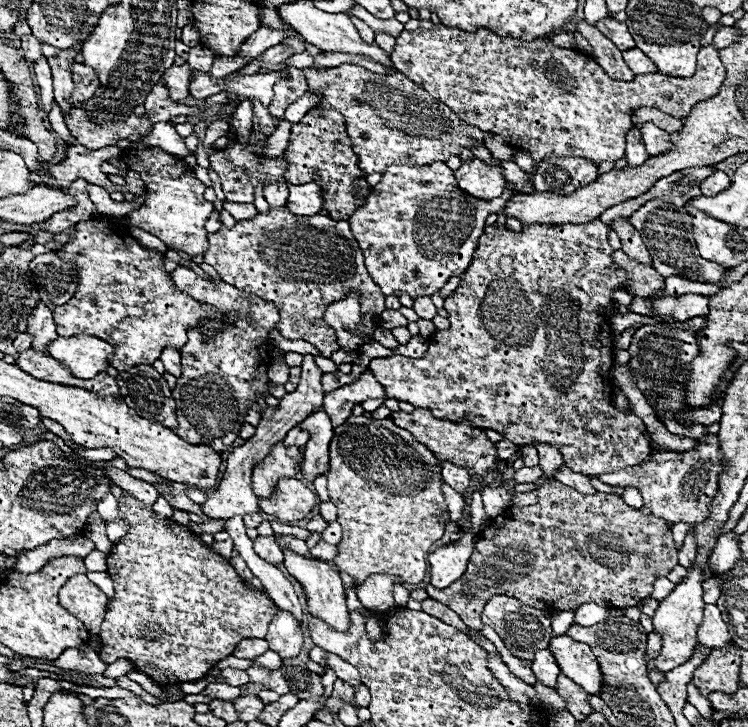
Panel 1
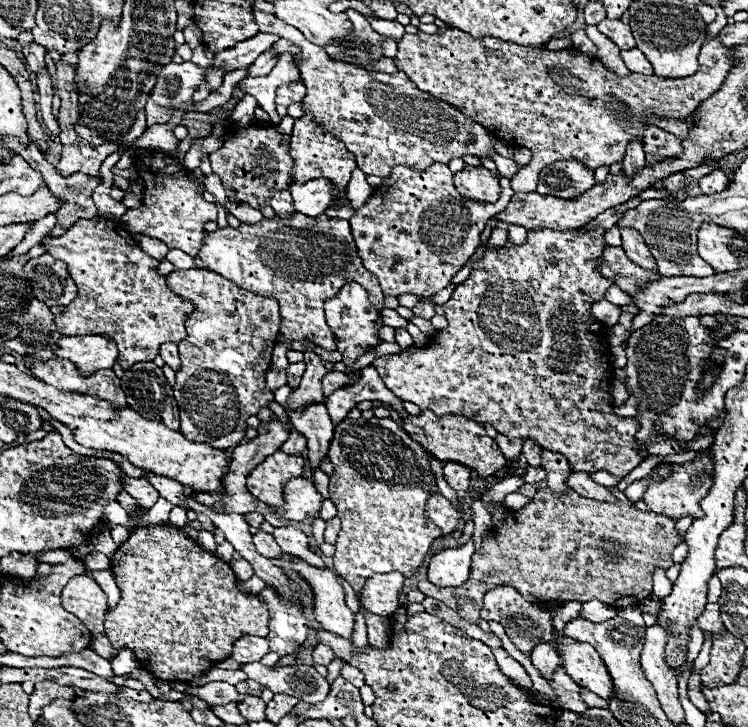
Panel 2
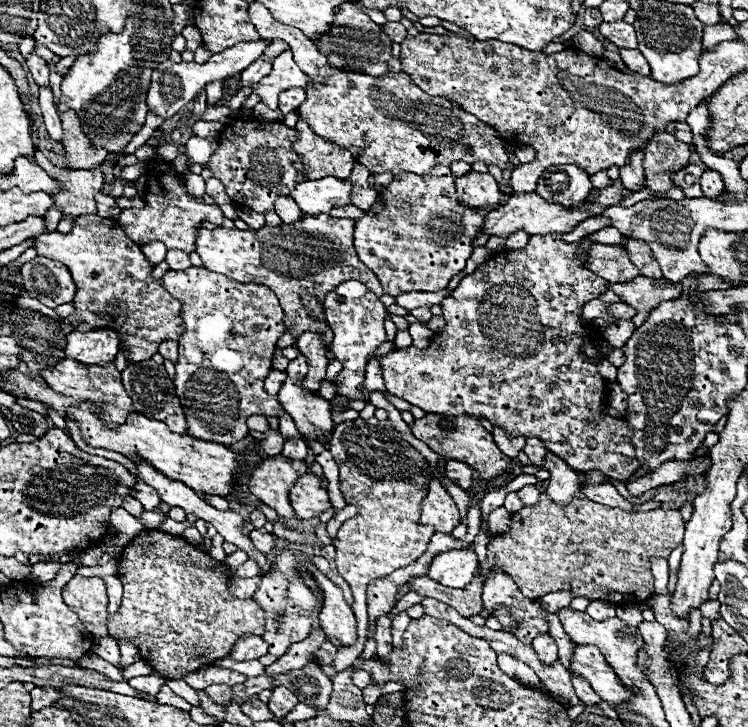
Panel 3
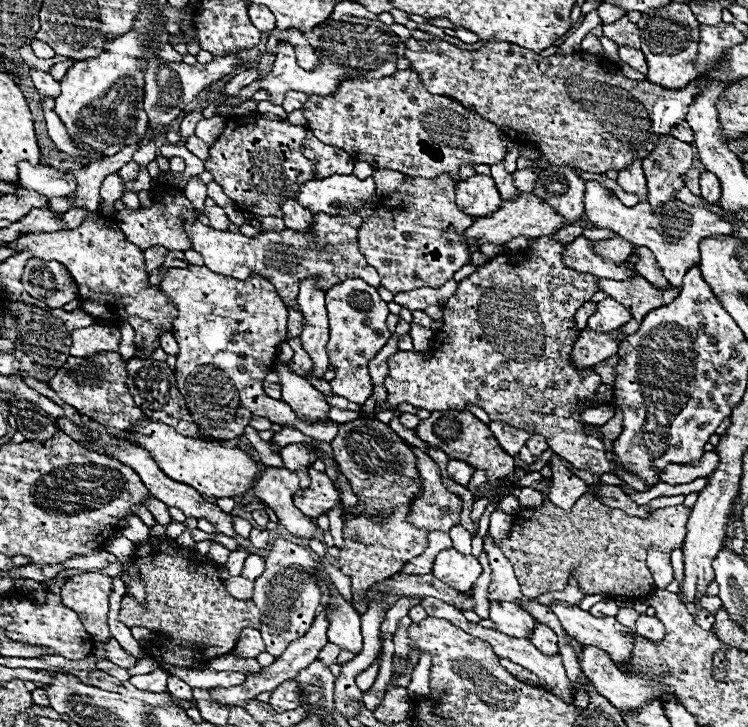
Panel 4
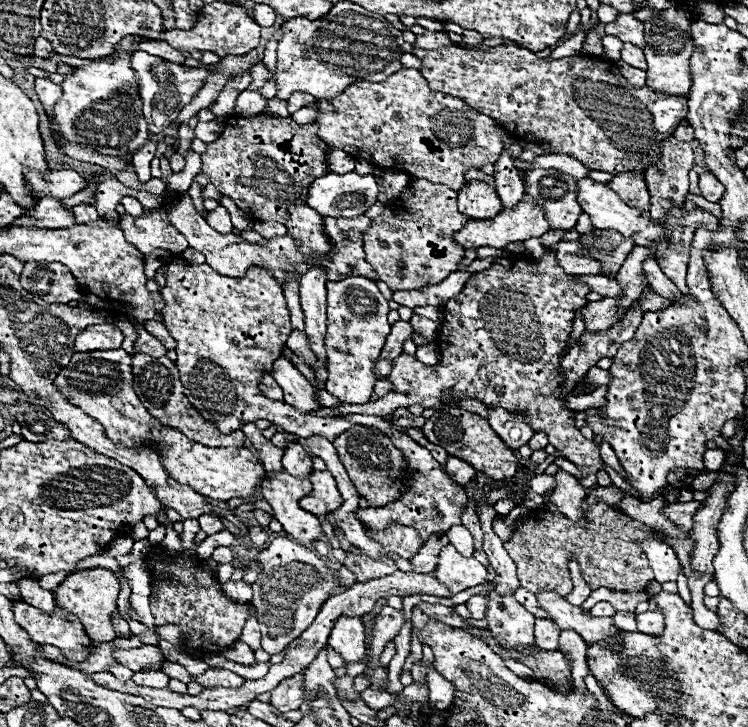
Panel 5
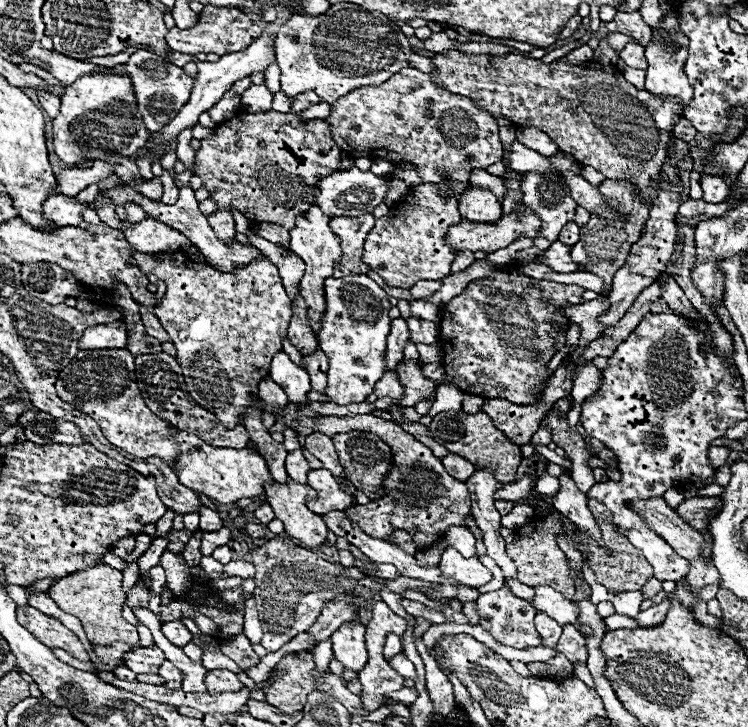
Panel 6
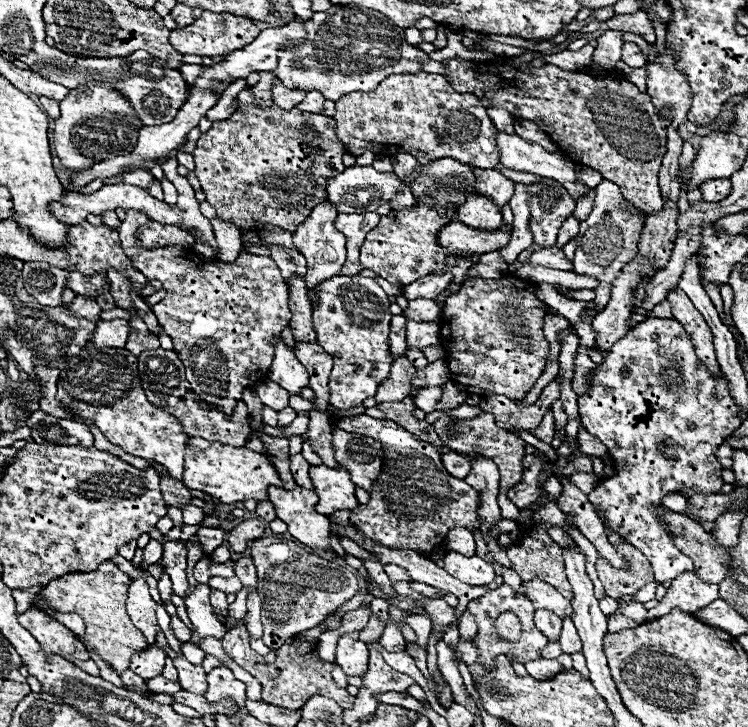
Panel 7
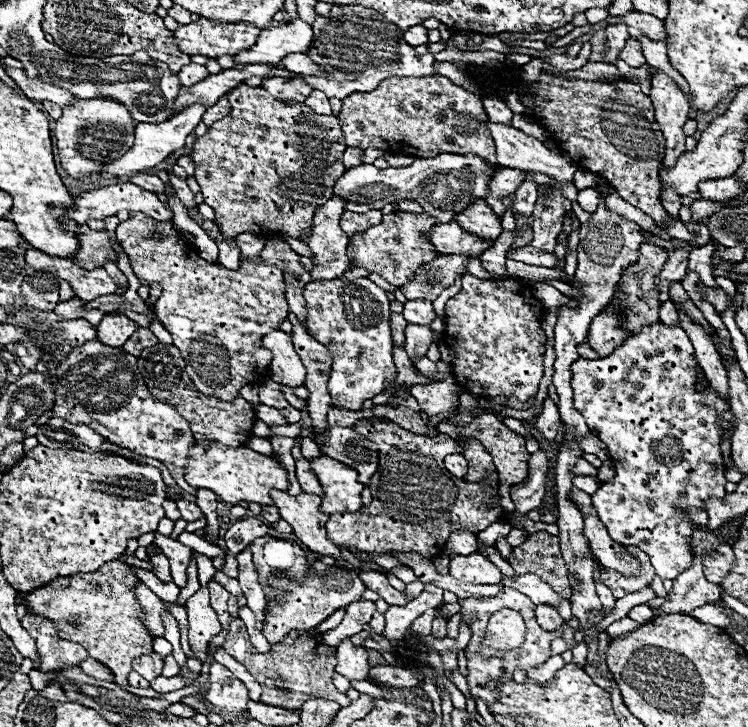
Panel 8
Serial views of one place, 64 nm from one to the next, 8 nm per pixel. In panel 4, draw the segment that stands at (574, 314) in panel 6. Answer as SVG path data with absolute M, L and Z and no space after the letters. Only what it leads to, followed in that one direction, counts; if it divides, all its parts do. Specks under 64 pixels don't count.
M606 298L604 302L598 304L596 314L590 316L588 328L592 328L597 332L610 332L610 330L622 326L628 320L632 320L630 310L624 308L620 302L612 300L612 298Z

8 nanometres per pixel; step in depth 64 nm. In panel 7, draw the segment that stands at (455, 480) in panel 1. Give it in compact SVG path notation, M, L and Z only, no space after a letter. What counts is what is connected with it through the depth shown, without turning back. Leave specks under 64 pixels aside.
M456 452L444 454L444 456L442 456L442 462L444 462L446 470L448 470L454 478L460 478L460 480L464 480L464 478L470 474L470 468L472 468L470 460L468 460L466 456L462 456L462 454L456 454Z

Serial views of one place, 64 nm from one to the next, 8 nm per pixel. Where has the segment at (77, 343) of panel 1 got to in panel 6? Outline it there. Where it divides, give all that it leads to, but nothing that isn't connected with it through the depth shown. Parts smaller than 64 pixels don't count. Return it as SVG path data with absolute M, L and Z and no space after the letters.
M122 322L112 324L98 324L92 328L86 328L82 338L78 340L80 350L102 350L110 346L126 346L126 330Z

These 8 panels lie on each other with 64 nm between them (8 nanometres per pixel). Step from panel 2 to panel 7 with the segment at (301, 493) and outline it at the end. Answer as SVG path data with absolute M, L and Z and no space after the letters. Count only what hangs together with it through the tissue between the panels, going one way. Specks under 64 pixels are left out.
M324 464L310 468L310 480L320 502L314 506L316 512L330 516L338 510L352 510L358 506L354 496L354 484L346 470L330 470Z

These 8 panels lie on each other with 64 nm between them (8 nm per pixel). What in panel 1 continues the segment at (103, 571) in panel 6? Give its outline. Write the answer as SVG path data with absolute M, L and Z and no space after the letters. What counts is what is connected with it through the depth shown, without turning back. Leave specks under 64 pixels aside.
M72 576L60 588L60 604L80 622L84 622L90 636L96 636L100 632L108 596L86 576Z

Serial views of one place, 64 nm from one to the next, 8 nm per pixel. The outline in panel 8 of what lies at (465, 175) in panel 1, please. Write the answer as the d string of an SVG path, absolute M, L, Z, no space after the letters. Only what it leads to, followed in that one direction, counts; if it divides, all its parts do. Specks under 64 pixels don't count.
M482 198L470 202L470 206L466 210L462 210L462 214L456 216L456 222L470 234L476 234L476 236L482 236L488 240L498 238L504 230L496 212Z

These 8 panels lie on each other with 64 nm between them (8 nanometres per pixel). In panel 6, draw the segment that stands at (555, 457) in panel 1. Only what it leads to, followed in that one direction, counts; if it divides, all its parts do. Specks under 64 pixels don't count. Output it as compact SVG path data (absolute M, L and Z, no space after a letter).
M568 474L558 476L558 480L560 480L560 490L552 498L554 508L560 514L564 514L572 524L576 524L582 532L590 534L592 538L596 538L600 542L598 524L594 522L594 518L592 518L592 514L590 514L590 510L586 506L588 496L576 488L574 480Z

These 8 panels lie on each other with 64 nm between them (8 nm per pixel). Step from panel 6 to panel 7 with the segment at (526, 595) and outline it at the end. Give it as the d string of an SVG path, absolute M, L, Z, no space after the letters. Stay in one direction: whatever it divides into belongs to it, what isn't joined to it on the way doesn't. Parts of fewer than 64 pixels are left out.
M502 568L504 572L502 572L502 576L504 576L504 582L506 584L510 584L516 592L520 592L520 594L526 594L526 588L524 588L524 584L522 584L522 580L518 578L518 574L514 572L514 570L506 570L506 568Z

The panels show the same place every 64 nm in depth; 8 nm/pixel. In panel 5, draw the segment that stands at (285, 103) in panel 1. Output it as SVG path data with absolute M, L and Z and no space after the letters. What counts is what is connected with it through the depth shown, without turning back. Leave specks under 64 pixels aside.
M294 92L290 98L288 98L288 112L296 112L308 104L314 102L314 96L310 94L302 94L302 92Z

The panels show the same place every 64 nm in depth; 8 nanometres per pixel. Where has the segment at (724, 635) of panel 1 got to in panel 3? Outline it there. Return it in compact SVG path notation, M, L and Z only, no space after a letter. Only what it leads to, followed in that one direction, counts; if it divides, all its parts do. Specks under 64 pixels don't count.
M706 600L702 606L700 606L700 612L702 616L707 618L710 622L720 618L720 602L718 600Z

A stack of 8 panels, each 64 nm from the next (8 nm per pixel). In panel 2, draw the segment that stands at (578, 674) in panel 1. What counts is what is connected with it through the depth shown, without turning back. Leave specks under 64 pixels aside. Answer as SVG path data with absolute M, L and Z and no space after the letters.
M564 636L556 642L556 650L560 654L562 666L572 680L602 698L612 696L610 674L594 646Z

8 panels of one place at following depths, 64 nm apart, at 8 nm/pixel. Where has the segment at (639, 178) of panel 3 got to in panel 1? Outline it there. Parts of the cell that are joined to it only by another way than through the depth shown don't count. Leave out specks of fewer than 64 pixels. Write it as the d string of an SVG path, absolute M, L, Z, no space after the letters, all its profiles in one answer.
M632 128L628 132L628 136L626 136L626 160L628 160L628 166L640 166L642 162L646 162L646 158L650 158L650 154L646 154L646 150L644 150L640 128Z

